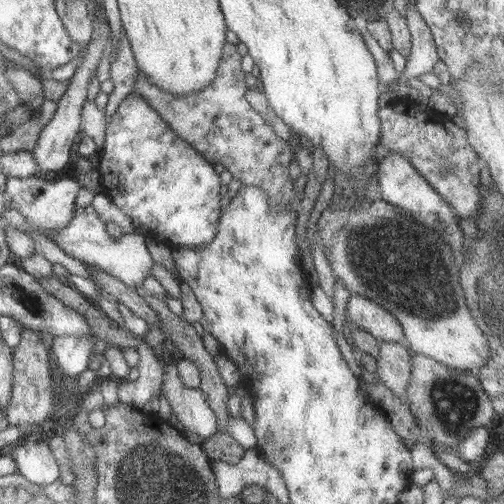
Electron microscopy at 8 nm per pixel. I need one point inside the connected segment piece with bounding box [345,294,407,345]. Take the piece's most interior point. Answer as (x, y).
(361, 312)

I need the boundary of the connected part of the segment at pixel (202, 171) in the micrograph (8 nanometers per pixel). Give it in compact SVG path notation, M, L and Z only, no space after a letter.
M130 94L118 105L105 128L105 143L98 151L100 184L112 202L132 219L135 232L155 238L172 248L195 248L210 244L218 235L220 175L191 144L180 138L173 128L142 96Z

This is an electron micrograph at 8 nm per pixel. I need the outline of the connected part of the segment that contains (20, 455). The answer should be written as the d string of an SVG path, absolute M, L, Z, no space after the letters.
M37 436L31 442L24 442L14 450L13 458L17 472L36 486L54 484L60 480L62 469L51 456L49 444Z

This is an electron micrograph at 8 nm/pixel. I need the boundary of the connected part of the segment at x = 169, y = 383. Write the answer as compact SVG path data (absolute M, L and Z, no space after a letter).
M174 364L163 368L161 394L186 431L198 434L202 440L219 431L217 416L208 404L206 394L200 389L186 387Z

